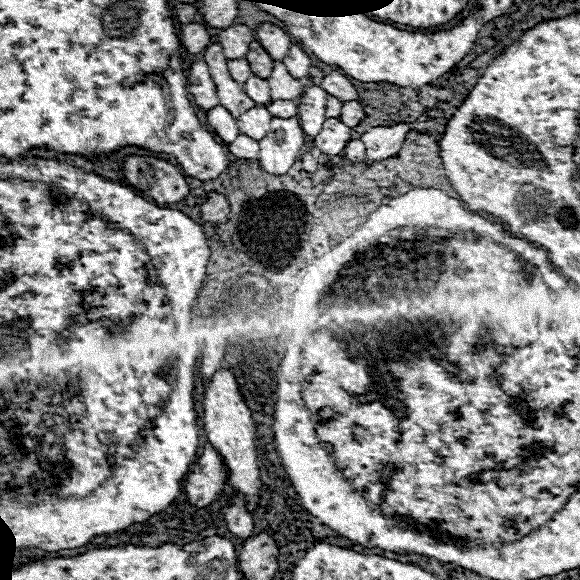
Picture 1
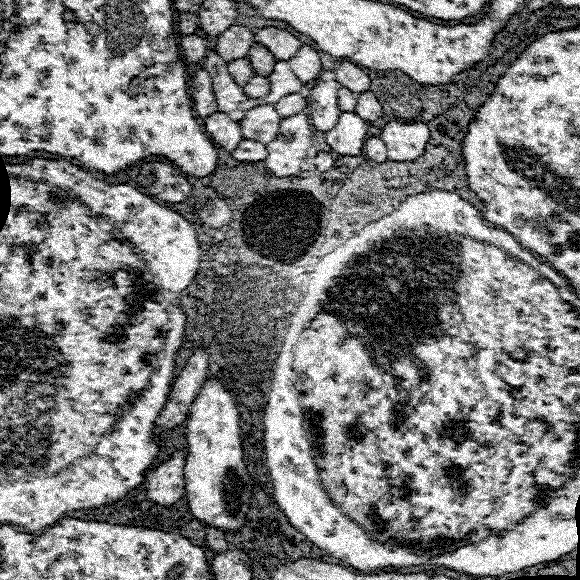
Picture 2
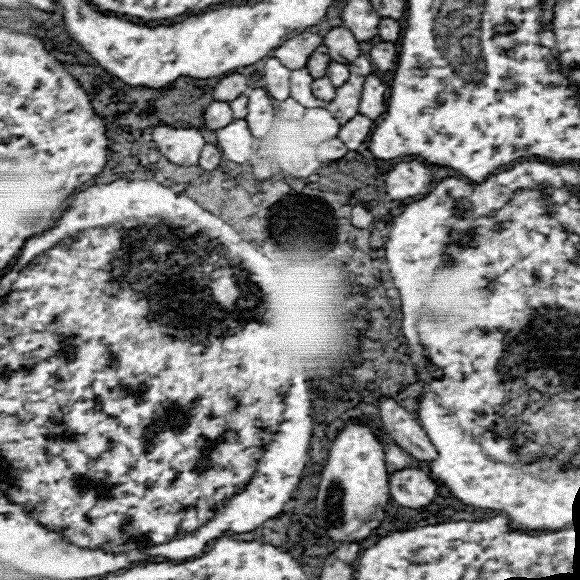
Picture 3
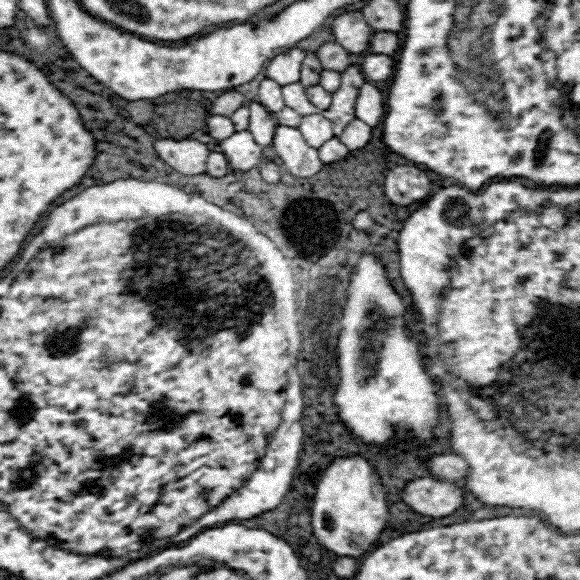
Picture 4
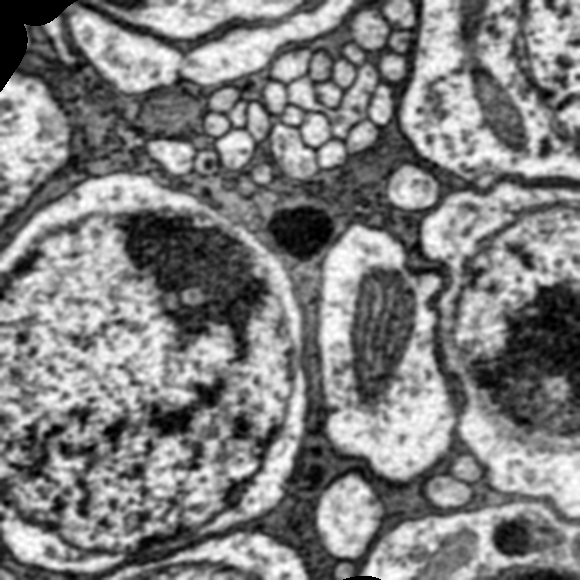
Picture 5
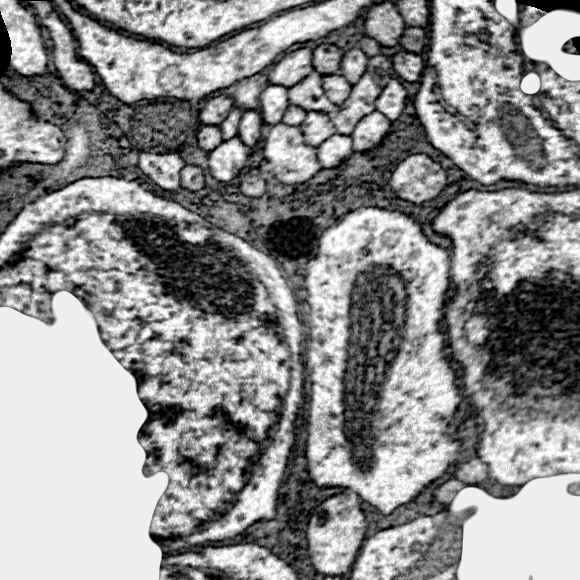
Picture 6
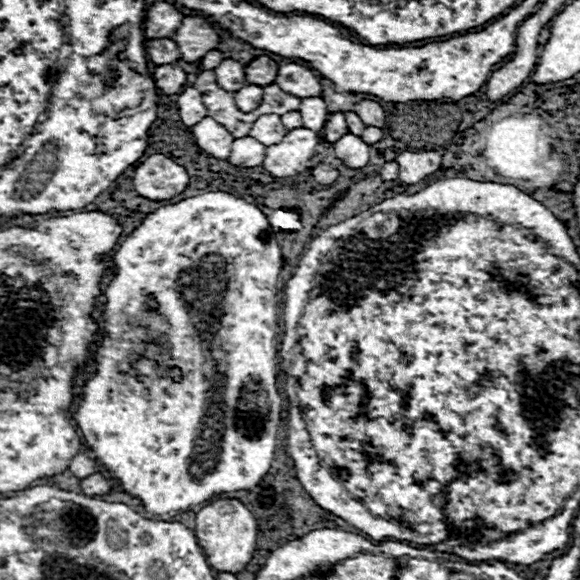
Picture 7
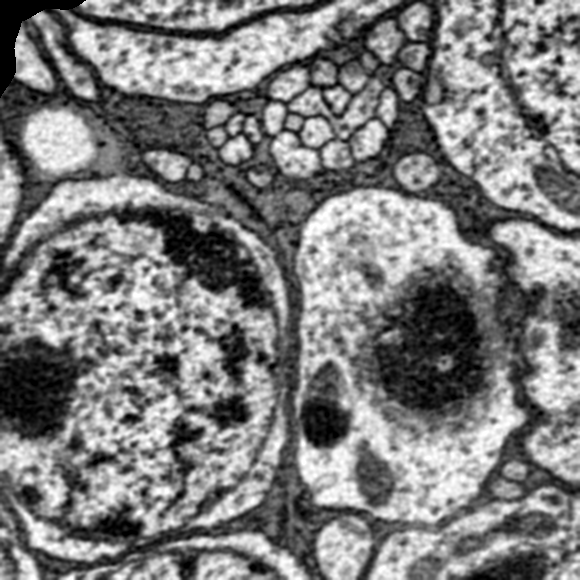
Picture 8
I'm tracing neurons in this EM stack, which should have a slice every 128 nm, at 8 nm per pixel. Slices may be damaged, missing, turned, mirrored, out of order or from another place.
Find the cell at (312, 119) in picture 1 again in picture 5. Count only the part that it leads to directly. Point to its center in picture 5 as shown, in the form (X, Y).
(258, 125)

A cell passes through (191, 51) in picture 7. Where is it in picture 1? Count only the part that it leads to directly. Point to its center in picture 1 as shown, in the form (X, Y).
(219, 8)

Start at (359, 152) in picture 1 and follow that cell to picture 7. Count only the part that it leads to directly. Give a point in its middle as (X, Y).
(389, 171)

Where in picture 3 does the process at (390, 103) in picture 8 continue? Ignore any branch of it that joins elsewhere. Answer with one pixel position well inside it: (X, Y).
(371, 105)

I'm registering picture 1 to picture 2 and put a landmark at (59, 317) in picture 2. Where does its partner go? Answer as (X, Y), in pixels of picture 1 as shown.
(67, 319)

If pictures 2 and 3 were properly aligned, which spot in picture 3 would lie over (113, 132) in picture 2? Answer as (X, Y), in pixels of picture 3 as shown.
(463, 131)

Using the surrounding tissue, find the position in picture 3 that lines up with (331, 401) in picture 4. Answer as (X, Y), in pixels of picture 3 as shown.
(340, 396)

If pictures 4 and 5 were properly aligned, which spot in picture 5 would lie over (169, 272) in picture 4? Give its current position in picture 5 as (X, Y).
(160, 266)

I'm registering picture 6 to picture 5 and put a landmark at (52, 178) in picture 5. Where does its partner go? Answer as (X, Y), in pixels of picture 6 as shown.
(48, 178)

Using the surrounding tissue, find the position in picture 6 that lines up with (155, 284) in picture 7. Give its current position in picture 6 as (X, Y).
(421, 287)

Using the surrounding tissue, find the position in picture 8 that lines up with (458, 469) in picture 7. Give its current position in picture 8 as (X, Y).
(124, 471)

